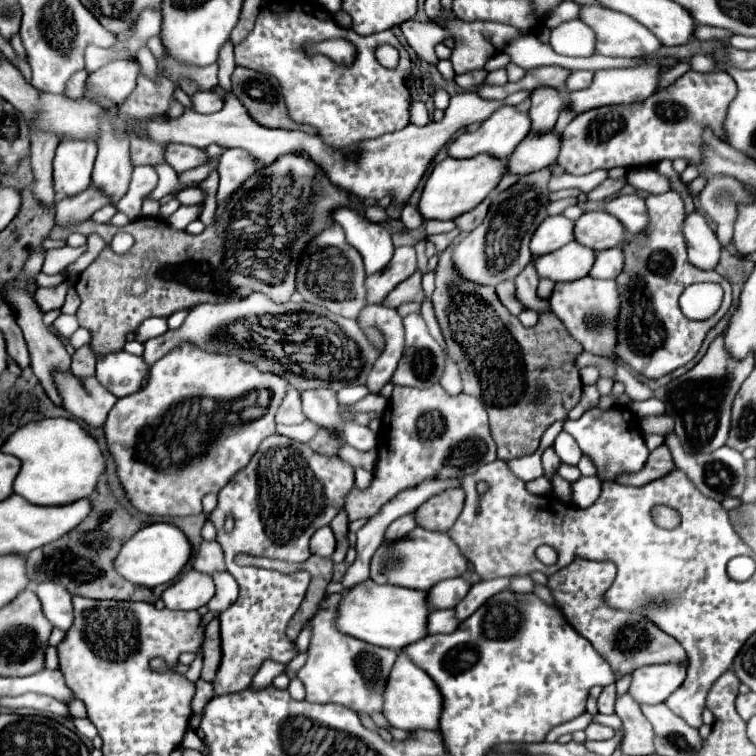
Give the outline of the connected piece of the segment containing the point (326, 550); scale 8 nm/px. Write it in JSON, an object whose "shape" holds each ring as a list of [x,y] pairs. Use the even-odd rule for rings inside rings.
{"shape":[[[324,526],[324,528],[316,530],[314,536],[310,538],[310,552],[316,554],[316,556],[330,558],[332,552],[334,552],[334,546],[336,546],[336,540],[334,540],[334,534],[332,534],[330,526]]]}

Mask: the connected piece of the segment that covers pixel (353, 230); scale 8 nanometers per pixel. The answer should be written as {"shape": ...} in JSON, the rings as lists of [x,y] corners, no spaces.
{"shape":[[[338,208],[332,216],[344,228],[346,242],[360,252],[366,274],[380,272],[380,264],[392,260],[394,246],[390,232],[384,226],[358,216],[350,208]]]}

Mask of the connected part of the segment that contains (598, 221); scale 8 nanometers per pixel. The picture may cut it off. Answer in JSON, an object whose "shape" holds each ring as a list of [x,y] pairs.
{"shape":[[[584,212],[574,224],[574,240],[596,252],[614,248],[624,242],[624,226],[608,212]]]}

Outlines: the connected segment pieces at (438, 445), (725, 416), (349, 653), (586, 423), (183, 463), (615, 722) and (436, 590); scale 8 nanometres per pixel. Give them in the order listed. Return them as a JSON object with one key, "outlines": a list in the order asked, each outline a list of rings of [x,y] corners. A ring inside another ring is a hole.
{"outlines":[[[[394,386],[378,430],[378,472],[368,490],[354,488],[346,496],[350,520],[370,518],[400,490],[412,488],[426,478],[464,478],[482,464],[496,460],[496,444],[490,436],[488,416],[482,402],[470,394],[450,396],[442,386],[426,390]]],[[[726,330],[712,340],[708,352],[692,370],[654,390],[654,398],[662,400],[666,404],[666,414],[674,418],[674,432],[682,438],[686,452],[714,452],[726,444],[726,436],[730,434],[732,400],[754,368],[754,356],[734,360],[734,356],[726,352],[724,334]]],[[[332,594],[328,598],[332,598],[332,614],[324,610],[310,620],[312,638],[308,646],[308,660],[298,672],[298,678],[306,686],[306,700],[318,704],[334,702],[334,704],[348,706],[354,712],[366,712],[366,714],[380,712],[382,690],[390,674],[390,668],[396,662],[398,652],[366,644],[352,636],[342,636],[342,632],[334,628],[334,616],[336,616],[334,612],[340,602],[340,594]]],[[[614,406],[610,410],[590,408],[590,412],[584,412],[578,420],[564,420],[562,432],[568,432],[578,442],[582,452],[594,462],[596,476],[602,482],[616,480],[622,474],[638,472],[650,454],[640,428],[640,418],[626,406]]],[[[184,342],[178,344],[176,348],[172,348],[164,358],[160,358],[154,368],[150,370],[150,380],[146,384],[146,388],[142,392],[130,394],[124,398],[119,398],[114,404],[114,408],[108,414],[106,426],[104,426],[104,434],[106,434],[106,446],[110,456],[114,458],[116,464],[116,472],[118,472],[118,480],[124,488],[126,498],[130,500],[130,504],[148,516],[192,516],[192,514],[200,514],[202,512],[202,498],[210,492],[220,492],[228,480],[232,476],[236,476],[242,468],[246,468],[246,464],[250,464],[254,452],[258,450],[258,446],[262,444],[262,440],[266,440],[266,436],[272,436],[276,432],[276,422],[274,416],[278,412],[278,404],[282,404],[282,396],[286,396],[286,392],[290,390],[290,384],[286,384],[286,380],[282,376],[274,376],[272,372],[262,372],[258,370],[256,364],[246,364],[246,360],[238,360],[238,356],[222,356],[218,352],[202,352],[202,348],[198,348],[196,344]],[[200,398],[210,398],[216,404],[226,404],[226,402],[234,402],[234,400],[242,400],[246,398],[246,422],[236,422],[236,424],[210,424],[210,410],[208,408],[200,408]]],[[[598,713],[593,717],[592,722],[611,726],[615,730],[619,730],[622,726],[620,718],[615,713],[611,715],[603,715]]],[[[450,578],[450,580],[444,580],[442,584],[434,584],[434,588],[426,592],[426,602],[430,604],[430,610],[454,608],[458,600],[466,596],[468,590],[470,590],[470,584],[466,580]]]]}

